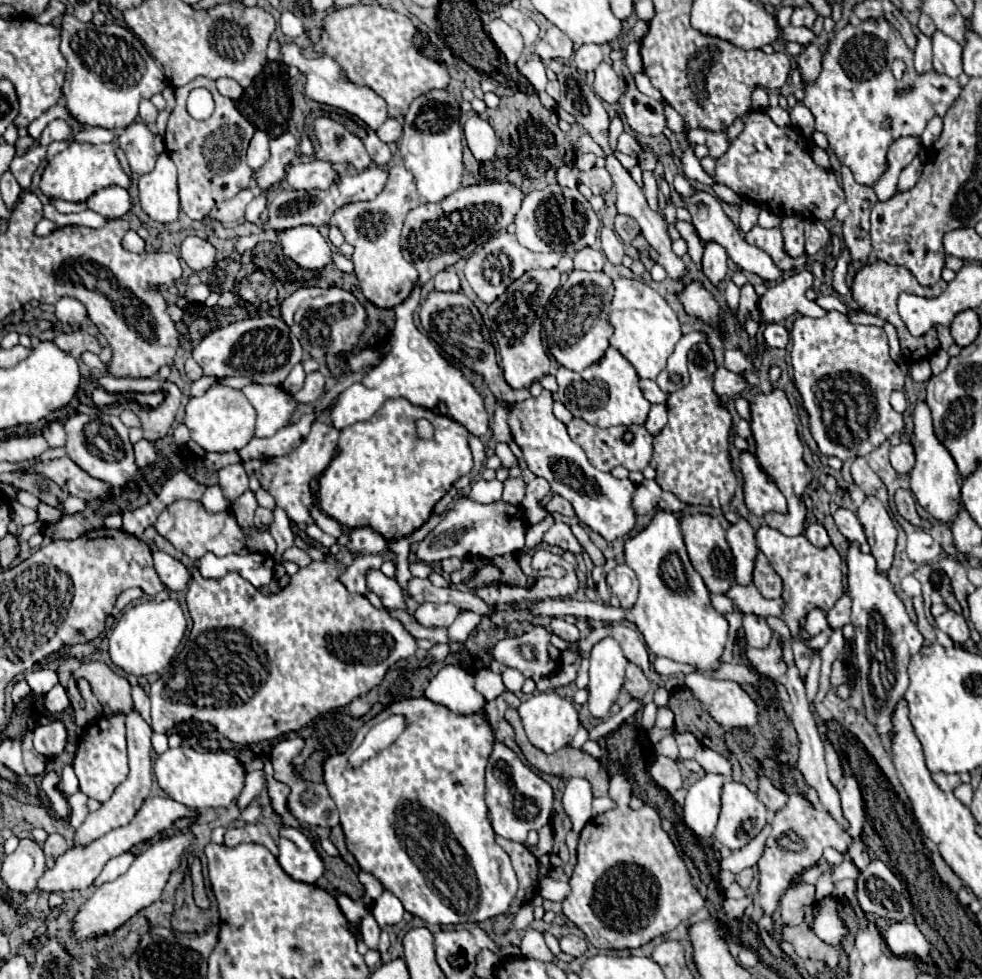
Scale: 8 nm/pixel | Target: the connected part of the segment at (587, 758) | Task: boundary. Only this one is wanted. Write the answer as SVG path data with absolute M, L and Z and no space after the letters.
M507 709L505 719L513 725L515 741L521 747L525 759L535 769L541 769L543 773L557 775L561 779L569 779L569 775L583 777L583 779L587 779L591 783L595 797L605 797L607 795L607 791L609 791L609 775L595 757L591 757L589 753L585 753L581 749L573 749L569 745L563 747L561 751L555 751L555 753L547 755L547 753L543 753L541 749L537 749L537 747L533 747L529 743L527 735L523 731L517 709Z

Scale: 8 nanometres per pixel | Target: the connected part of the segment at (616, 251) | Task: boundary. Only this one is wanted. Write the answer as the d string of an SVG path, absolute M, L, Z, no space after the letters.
M603 227L599 233L599 239L601 239L601 249L607 255L607 259L613 265L621 265L621 259L625 253L623 253L623 243L621 243L619 235L611 227Z

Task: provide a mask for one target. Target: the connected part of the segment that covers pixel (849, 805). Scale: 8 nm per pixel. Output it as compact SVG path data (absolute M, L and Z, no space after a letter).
M847 777L847 783L841 791L841 803L843 803L843 813L851 823L851 837L857 839L861 835L861 827L865 823L865 807L863 807L863 795L859 789L859 783L855 777Z

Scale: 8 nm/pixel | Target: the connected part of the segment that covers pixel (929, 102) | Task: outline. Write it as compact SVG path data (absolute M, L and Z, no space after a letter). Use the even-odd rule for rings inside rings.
M869 19L869 21L861 21L859 25L847 25L845 29L837 31L835 39L831 41L831 45L823 57L823 69L821 69L817 81L813 85L805 87L803 103L813 111L815 121L817 121L815 129L827 135L829 145L837 153L839 161L853 171L853 175L859 183L873 187L875 181L885 171L885 153L887 153L889 145L899 137L907 137L907 135L917 137L919 133L923 133L927 121L933 115L945 115L945 111L953 105L953 101L959 97L959 93L961 93L961 85L957 83L957 79L939 75L935 71L917 75L913 69L913 51L905 45L899 31L885 19ZM895 59L903 59L907 65L907 71L901 81L897 81L891 73L891 63ZM899 89L905 89L903 97L897 95ZM885 117L891 117L891 121L893 121L891 129L881 127Z

